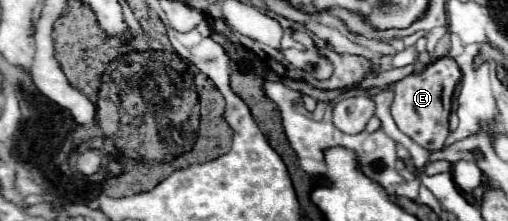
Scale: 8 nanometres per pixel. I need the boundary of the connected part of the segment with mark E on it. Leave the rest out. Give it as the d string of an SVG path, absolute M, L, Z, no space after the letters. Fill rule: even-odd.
M441 57L429 63L421 73L411 73L395 83L395 101L391 103L391 115L397 127L427 151L443 151L449 137L451 101L457 83L463 79L463 71L453 57Z

